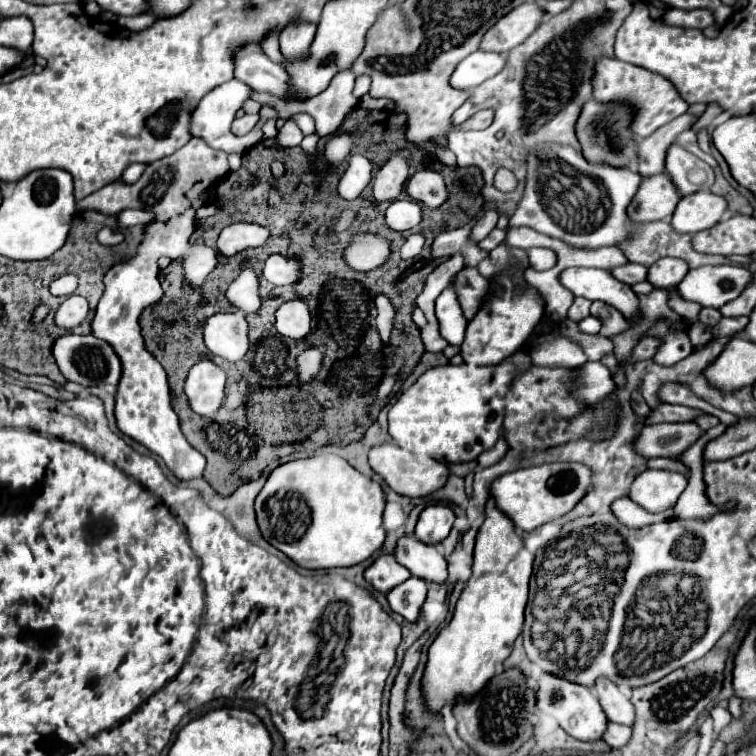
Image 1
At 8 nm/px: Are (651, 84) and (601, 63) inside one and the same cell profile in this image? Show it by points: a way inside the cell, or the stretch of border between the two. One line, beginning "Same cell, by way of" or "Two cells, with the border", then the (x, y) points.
Same cell, by way of (624, 89)

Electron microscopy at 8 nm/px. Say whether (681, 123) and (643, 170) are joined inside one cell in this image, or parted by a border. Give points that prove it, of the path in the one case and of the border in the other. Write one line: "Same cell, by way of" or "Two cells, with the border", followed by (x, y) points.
Same cell, by way of (654, 159), (648, 170)

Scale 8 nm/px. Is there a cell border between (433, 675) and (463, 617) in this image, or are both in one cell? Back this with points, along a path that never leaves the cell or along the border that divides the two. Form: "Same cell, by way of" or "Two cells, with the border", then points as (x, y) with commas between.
Same cell, by way of (455, 648)

